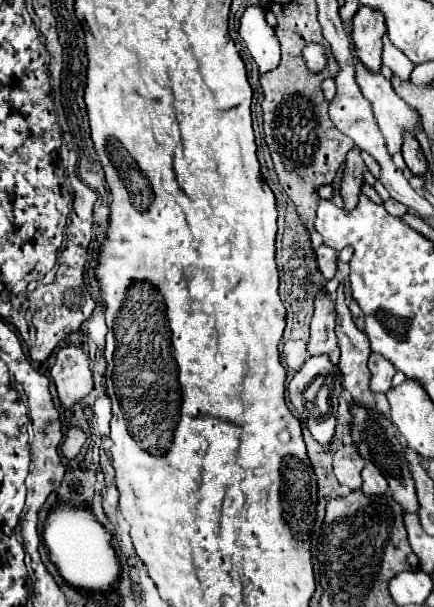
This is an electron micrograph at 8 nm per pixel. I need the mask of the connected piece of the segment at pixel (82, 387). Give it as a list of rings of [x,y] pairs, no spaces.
[[[65,346],[57,352],[51,376],[63,406],[73,406],[81,402],[93,390],[93,374],[89,368],[89,360],[85,352],[77,346]]]

